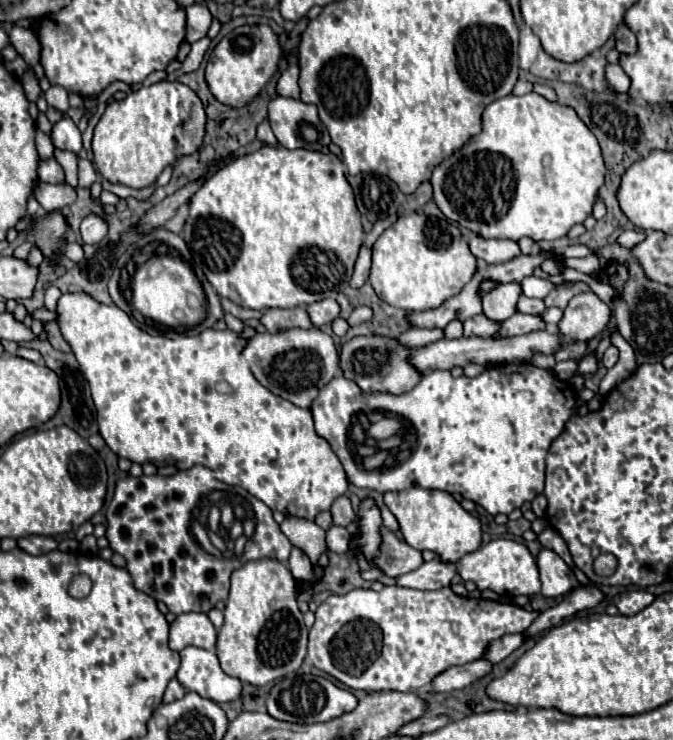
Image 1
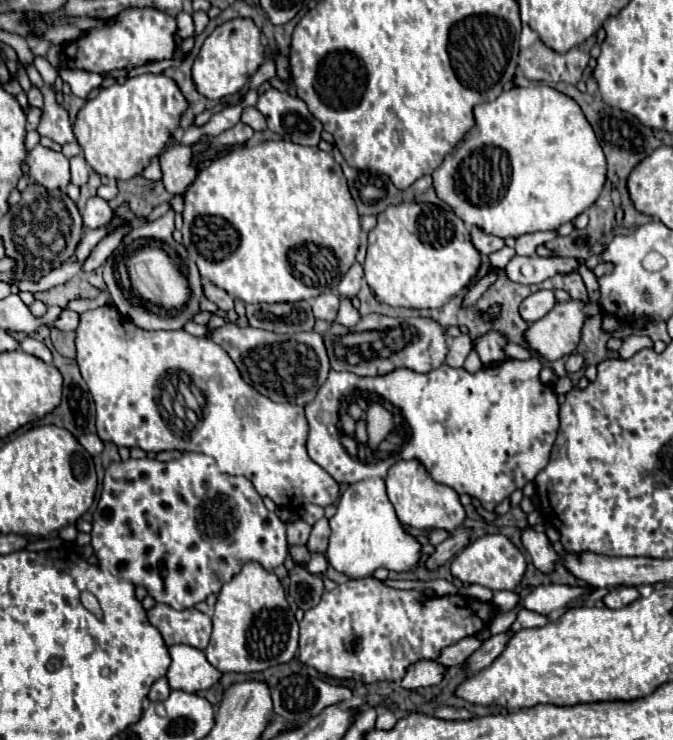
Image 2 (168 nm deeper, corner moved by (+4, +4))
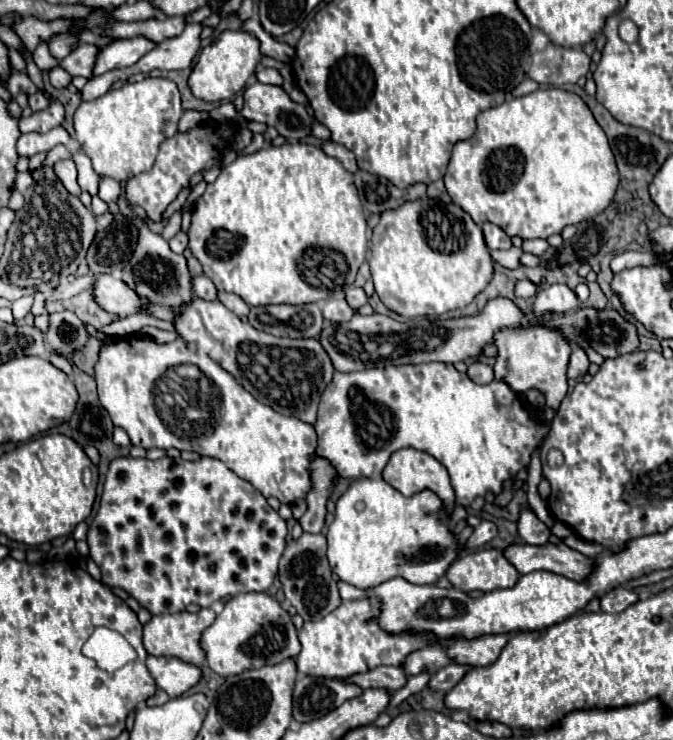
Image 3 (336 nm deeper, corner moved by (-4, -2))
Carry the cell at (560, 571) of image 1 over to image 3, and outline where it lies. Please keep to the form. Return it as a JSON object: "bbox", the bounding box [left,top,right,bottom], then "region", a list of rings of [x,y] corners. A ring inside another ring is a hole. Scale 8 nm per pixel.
{"bbox":[517,509,549,545],"region":[[[521,509],[517,529],[521,539],[531,545],[543,545],[549,539],[549,529],[545,527],[543,521],[537,519],[537,515],[531,509]]]}

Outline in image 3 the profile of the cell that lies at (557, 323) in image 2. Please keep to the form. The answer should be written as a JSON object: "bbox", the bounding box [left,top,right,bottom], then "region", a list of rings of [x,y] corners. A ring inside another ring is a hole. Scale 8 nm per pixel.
{"bbox":[495,325,571,411],"region":[[[523,325],[519,329],[505,329],[495,335],[497,359],[495,359],[495,379],[509,383],[513,391],[525,393],[537,389],[545,395],[547,405],[557,411],[561,399],[567,393],[567,363],[571,355],[571,345],[553,329],[543,325]]]}

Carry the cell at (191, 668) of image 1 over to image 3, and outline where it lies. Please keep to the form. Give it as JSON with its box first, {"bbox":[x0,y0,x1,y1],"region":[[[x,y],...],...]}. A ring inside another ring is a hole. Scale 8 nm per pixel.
{"bbox":[147,657,201,697],"region":[[[147,657],[147,669],[153,675],[159,689],[163,689],[169,697],[177,697],[189,687],[193,687],[199,677],[201,669],[189,663],[183,663],[177,657]]]}

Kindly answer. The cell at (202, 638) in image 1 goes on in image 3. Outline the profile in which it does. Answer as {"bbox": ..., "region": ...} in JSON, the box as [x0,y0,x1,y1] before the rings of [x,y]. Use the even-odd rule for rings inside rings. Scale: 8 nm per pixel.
{"bbox":[143,609,215,663],"region":[[[199,609],[197,613],[181,611],[177,615],[153,615],[147,625],[143,625],[143,645],[149,655],[165,655],[165,657],[177,657],[185,663],[191,661],[203,661],[205,663],[205,651],[199,645],[199,637],[203,629],[207,629],[215,621],[213,609]]]}

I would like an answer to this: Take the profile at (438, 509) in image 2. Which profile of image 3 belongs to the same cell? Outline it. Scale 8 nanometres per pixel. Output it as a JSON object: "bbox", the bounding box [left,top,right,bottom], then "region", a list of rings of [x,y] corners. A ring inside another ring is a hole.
{"bbox":[383,447,455,511],"region":[[[411,447],[395,451],[383,469],[383,481],[407,497],[423,489],[431,489],[443,499],[445,509],[453,511],[455,507],[455,493],[449,483],[449,473],[441,467],[441,463],[437,463],[437,459],[433,459],[433,455],[425,451]]]}

